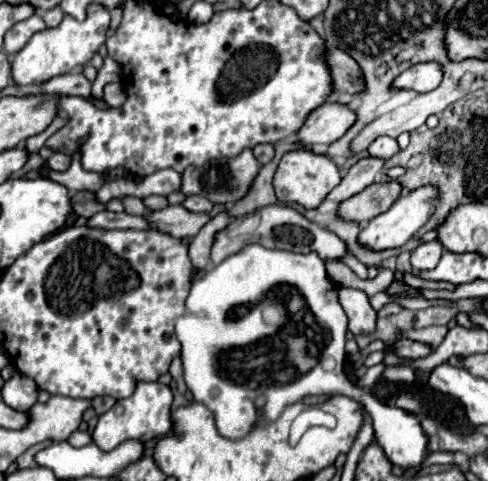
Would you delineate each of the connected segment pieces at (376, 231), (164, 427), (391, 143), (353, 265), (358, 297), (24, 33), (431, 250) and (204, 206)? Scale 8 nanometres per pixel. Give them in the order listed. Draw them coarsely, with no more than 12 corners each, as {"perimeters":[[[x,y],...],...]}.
{"perimeters":[[[418,188],[372,218],[358,242],[404,246],[434,214],[434,188]],[[138,382],[98,418],[92,442],[110,452],[170,430],[172,390]],[[380,136],[368,146],[370,156],[392,158],[400,150],[390,136]],[[353,256],[340,260],[361,279],[368,278],[368,268]],[[338,288],[354,336],[374,332],[376,312],[362,290]],[[40,14],[14,24],[4,36],[8,54],[20,52],[36,32],[46,30]],[[438,240],[420,244],[410,264],[414,270],[434,270],[444,248]],[[188,196],[184,208],[190,212],[210,212],[214,204],[204,196]]]}

